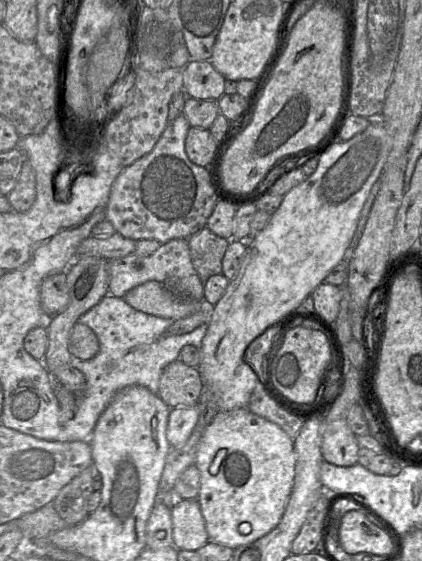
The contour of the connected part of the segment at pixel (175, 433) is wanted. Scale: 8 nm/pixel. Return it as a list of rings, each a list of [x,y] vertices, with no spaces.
[[[178,406],[170,409],[166,438],[171,449],[181,448],[193,433],[199,417],[197,406]]]

